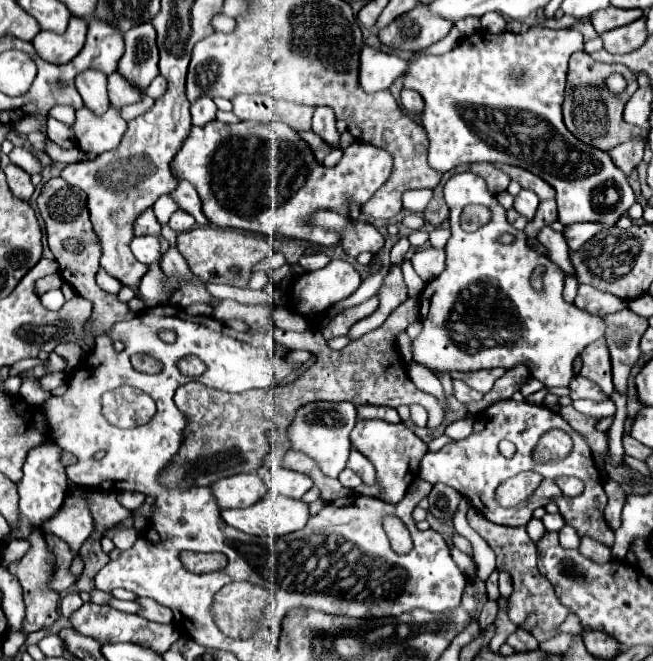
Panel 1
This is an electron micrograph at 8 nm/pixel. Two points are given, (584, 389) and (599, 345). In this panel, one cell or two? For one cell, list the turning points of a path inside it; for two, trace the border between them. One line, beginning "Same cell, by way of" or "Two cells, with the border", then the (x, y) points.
Two cells, with the border (579, 374), (582, 375), (584, 378), (592, 379), (592, 382), (598, 383), (600, 390), (602, 390), (602, 394), (604, 394), (604, 396), (610, 396)

